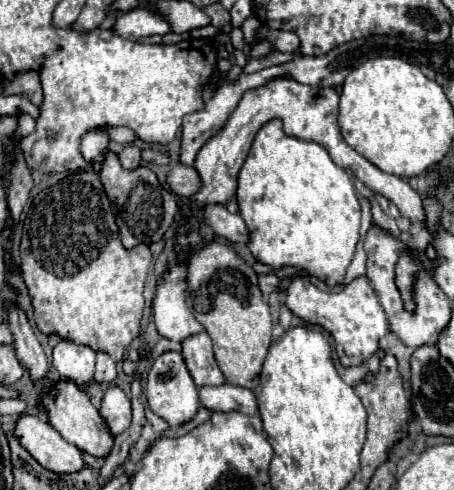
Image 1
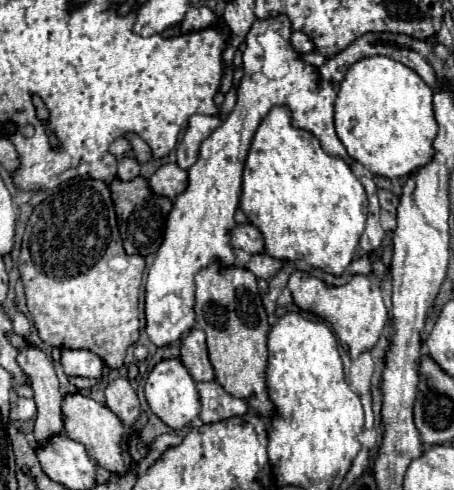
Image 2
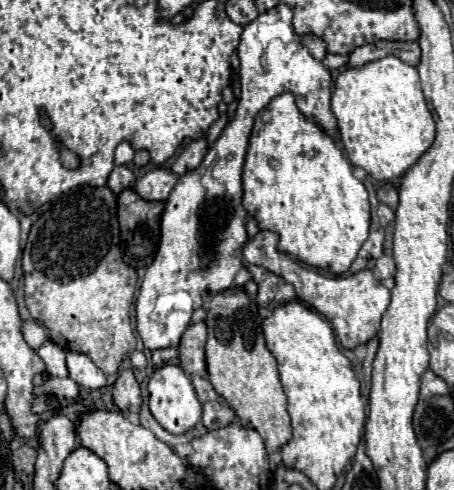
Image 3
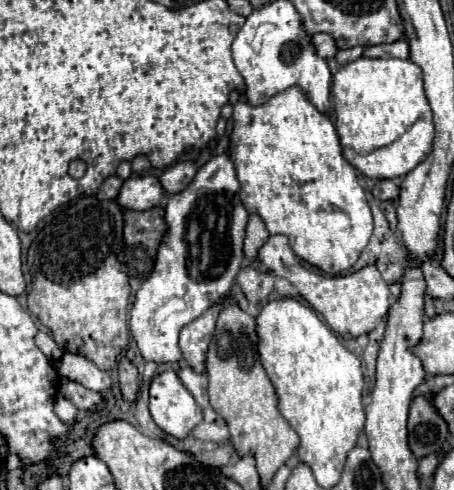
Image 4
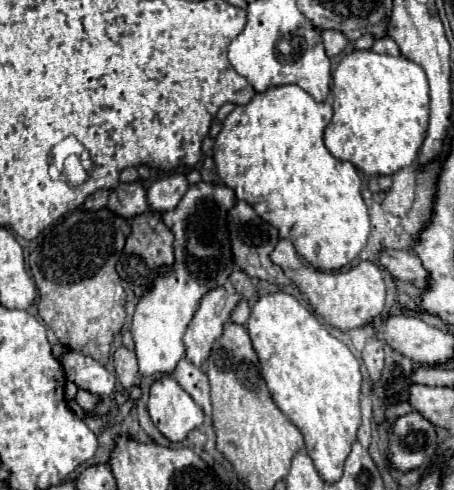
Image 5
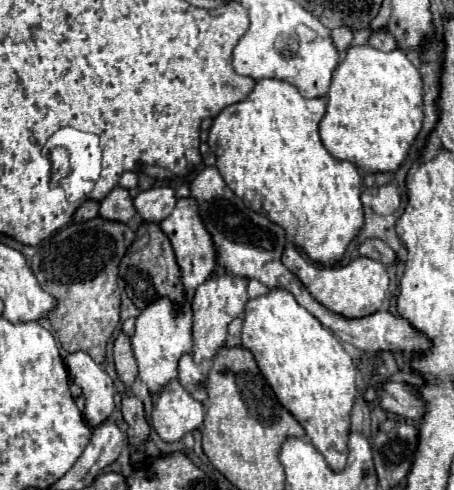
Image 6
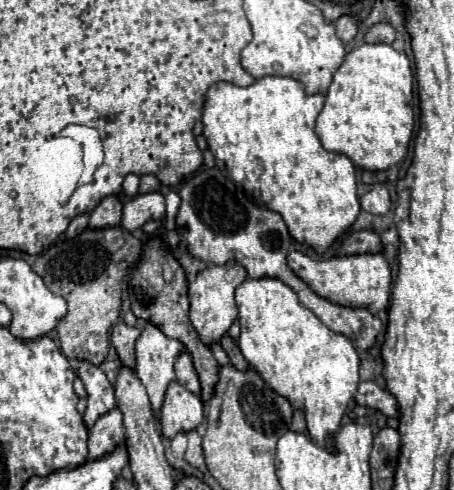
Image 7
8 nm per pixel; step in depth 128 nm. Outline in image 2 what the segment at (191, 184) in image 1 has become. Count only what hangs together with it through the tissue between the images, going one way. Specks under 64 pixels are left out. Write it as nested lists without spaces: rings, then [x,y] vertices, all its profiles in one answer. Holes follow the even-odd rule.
[[[164,164],[148,182],[152,184],[152,190],[156,194],[174,200],[188,186],[188,172],[182,170],[178,164]]]

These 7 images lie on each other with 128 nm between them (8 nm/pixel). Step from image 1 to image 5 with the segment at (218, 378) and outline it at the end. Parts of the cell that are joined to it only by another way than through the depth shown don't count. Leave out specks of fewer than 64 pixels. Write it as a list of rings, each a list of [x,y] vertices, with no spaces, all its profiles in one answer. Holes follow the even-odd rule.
[[[214,288],[202,298],[200,308],[184,334],[186,358],[194,366],[200,368],[206,362],[214,340],[220,336],[224,322],[230,320],[230,314],[240,298],[242,296],[238,292],[226,292],[224,288]]]

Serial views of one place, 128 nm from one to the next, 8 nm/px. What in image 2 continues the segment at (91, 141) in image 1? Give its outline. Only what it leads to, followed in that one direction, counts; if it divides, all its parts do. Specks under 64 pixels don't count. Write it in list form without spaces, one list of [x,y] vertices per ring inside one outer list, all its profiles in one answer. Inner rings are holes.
[[[116,138],[112,144],[110,144],[110,154],[114,154],[116,158],[122,158],[128,150],[130,150],[130,144],[128,144],[128,140],[126,138]]]

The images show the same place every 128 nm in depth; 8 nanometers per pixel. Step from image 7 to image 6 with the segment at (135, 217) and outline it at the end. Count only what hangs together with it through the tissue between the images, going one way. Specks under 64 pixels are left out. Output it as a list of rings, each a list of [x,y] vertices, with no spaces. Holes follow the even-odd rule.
[[[154,186],[142,190],[134,200],[142,220],[152,220],[152,222],[164,220],[176,206],[176,194],[170,186]]]

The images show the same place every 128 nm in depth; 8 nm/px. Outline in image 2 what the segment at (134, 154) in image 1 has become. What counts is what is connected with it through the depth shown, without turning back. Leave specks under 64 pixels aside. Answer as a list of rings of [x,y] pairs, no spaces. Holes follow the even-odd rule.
[[[124,156],[120,162],[118,162],[118,178],[120,180],[132,180],[140,174],[140,164],[136,162],[136,158],[132,156]]]

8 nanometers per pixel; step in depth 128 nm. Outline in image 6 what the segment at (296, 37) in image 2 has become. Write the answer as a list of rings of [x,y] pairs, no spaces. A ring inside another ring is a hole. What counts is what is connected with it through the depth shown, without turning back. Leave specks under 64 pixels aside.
[[[346,26],[334,28],[330,32],[330,36],[332,36],[332,42],[334,42],[334,46],[336,46],[338,52],[344,52],[344,50],[350,48],[350,42],[352,42],[352,30],[350,28],[346,28]]]

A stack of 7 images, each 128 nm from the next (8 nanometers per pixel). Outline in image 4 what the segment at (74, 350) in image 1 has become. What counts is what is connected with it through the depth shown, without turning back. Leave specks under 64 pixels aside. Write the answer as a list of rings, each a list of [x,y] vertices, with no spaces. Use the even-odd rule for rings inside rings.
[[[64,352],[58,374],[86,386],[88,390],[104,392],[112,386],[112,380],[110,380],[108,372],[96,368],[90,360],[86,360],[80,354],[72,354],[72,352]]]

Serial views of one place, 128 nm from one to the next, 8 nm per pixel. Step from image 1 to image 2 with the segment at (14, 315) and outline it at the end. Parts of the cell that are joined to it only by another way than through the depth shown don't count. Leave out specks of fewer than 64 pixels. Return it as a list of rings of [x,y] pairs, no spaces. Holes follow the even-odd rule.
[[[26,344],[18,350],[16,356],[18,366],[28,376],[28,382],[34,390],[34,402],[38,408],[36,414],[36,428],[34,436],[36,442],[46,442],[52,434],[64,432],[64,418],[62,418],[62,394],[58,390],[58,378],[52,360],[32,344]]]

